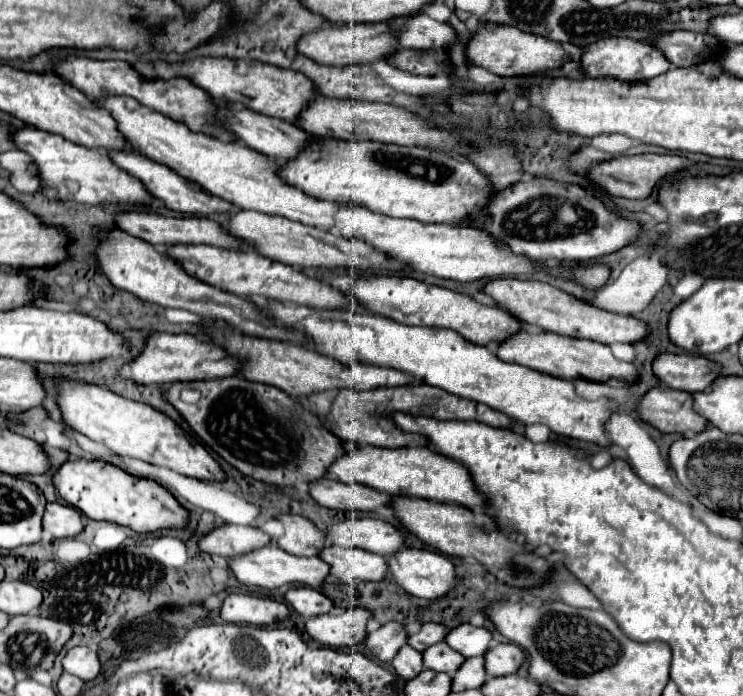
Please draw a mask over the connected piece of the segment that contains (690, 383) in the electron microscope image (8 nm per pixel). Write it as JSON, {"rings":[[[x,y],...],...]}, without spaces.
{"rings":[[[660,354],[654,360],[654,372],[662,384],[674,390],[702,392],[722,376],[722,366],[694,354]]]}

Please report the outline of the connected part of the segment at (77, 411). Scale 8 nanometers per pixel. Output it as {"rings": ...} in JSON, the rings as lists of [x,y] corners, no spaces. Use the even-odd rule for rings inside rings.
{"rings":[[[60,378],[58,384],[60,384],[58,404],[66,424],[72,426],[76,432],[88,436],[90,440],[106,444],[106,448],[110,448],[114,454],[138,458],[154,466],[164,466],[182,476],[198,480],[216,480],[216,482],[226,480],[224,470],[208,454],[208,450],[196,438],[188,436],[188,432],[182,432],[180,426],[172,422],[172,418],[154,410],[152,406],[122,398],[94,384],[78,384],[66,378]]]}

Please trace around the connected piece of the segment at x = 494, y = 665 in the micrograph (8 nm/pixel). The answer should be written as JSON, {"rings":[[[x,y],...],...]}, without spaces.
{"rings":[[[498,644],[486,652],[486,672],[488,676],[508,676],[516,674],[526,660],[526,654],[516,644]]]}

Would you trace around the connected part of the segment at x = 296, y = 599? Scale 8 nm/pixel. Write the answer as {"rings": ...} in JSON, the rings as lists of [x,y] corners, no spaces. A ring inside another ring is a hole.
{"rings":[[[300,586],[300,588],[292,588],[286,594],[286,602],[306,620],[312,616],[320,616],[320,614],[328,614],[334,610],[332,600],[328,600],[320,590],[308,588],[308,586]]]}

